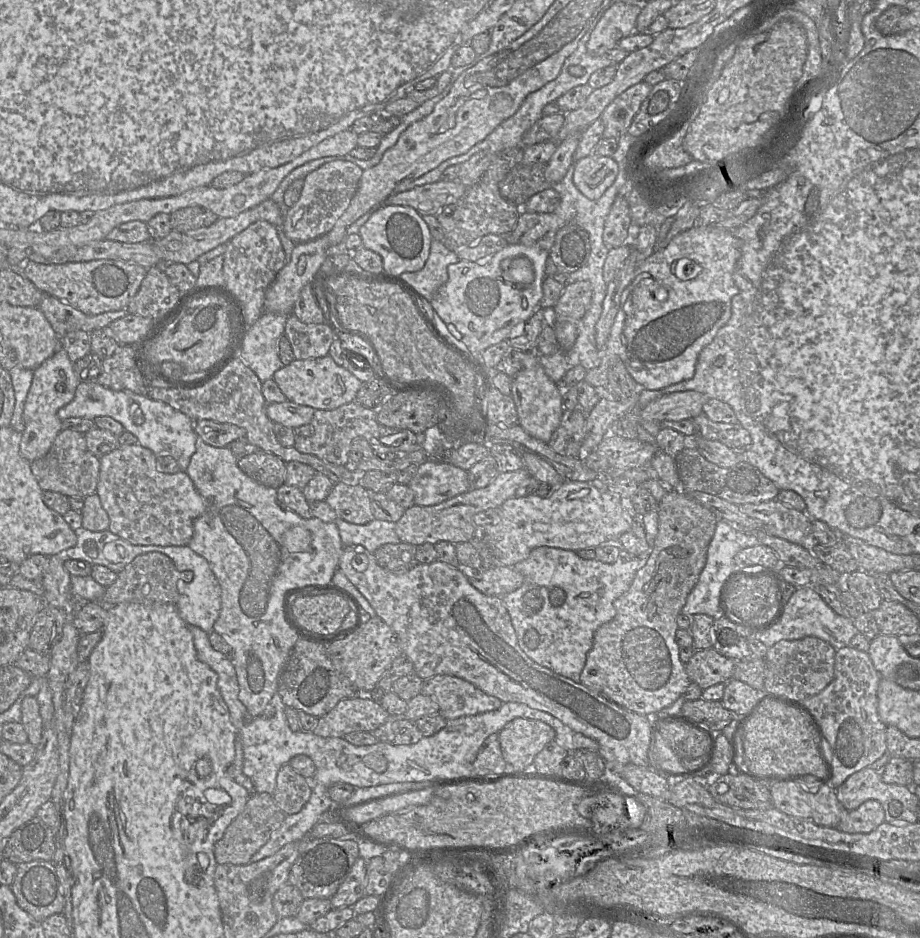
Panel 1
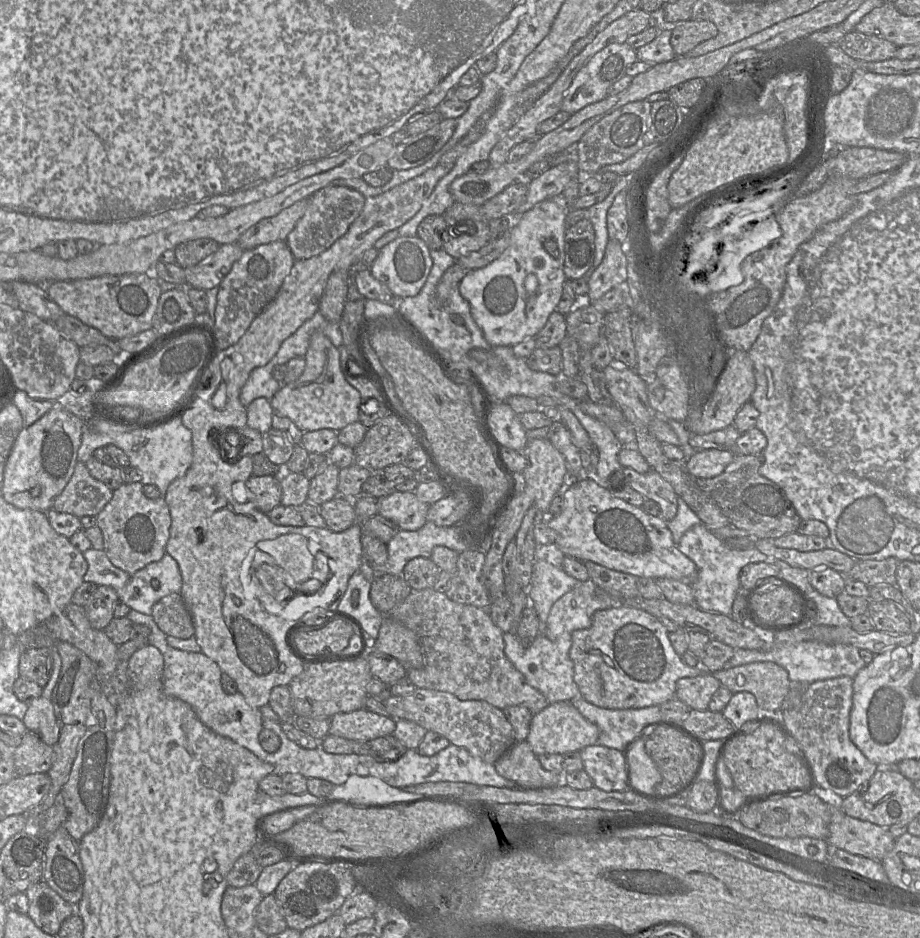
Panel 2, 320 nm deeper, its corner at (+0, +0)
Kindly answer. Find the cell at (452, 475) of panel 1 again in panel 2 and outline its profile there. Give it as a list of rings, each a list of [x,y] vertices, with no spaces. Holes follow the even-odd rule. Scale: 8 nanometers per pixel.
[[[393,491],[378,499],[378,514],[392,521],[399,530],[417,530],[427,521],[430,505],[419,500],[413,491]]]

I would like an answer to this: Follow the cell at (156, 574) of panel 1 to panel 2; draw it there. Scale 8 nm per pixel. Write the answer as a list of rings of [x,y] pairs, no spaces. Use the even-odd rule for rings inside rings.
[[[172,593],[156,602],[151,616],[166,636],[180,639],[194,636],[192,617],[180,593]]]

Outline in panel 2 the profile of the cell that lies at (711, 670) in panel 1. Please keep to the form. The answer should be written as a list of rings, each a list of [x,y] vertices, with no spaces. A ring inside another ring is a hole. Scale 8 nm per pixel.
[[[710,672],[692,678],[680,678],[676,681],[675,697],[691,710],[707,710],[713,694],[721,683]]]

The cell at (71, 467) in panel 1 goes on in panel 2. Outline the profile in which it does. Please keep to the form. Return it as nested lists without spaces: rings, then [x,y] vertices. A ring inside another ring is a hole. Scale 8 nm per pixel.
[[[78,461],[64,490],[53,501],[57,512],[78,518],[97,516],[111,500],[113,491],[89,473],[86,464]]]

